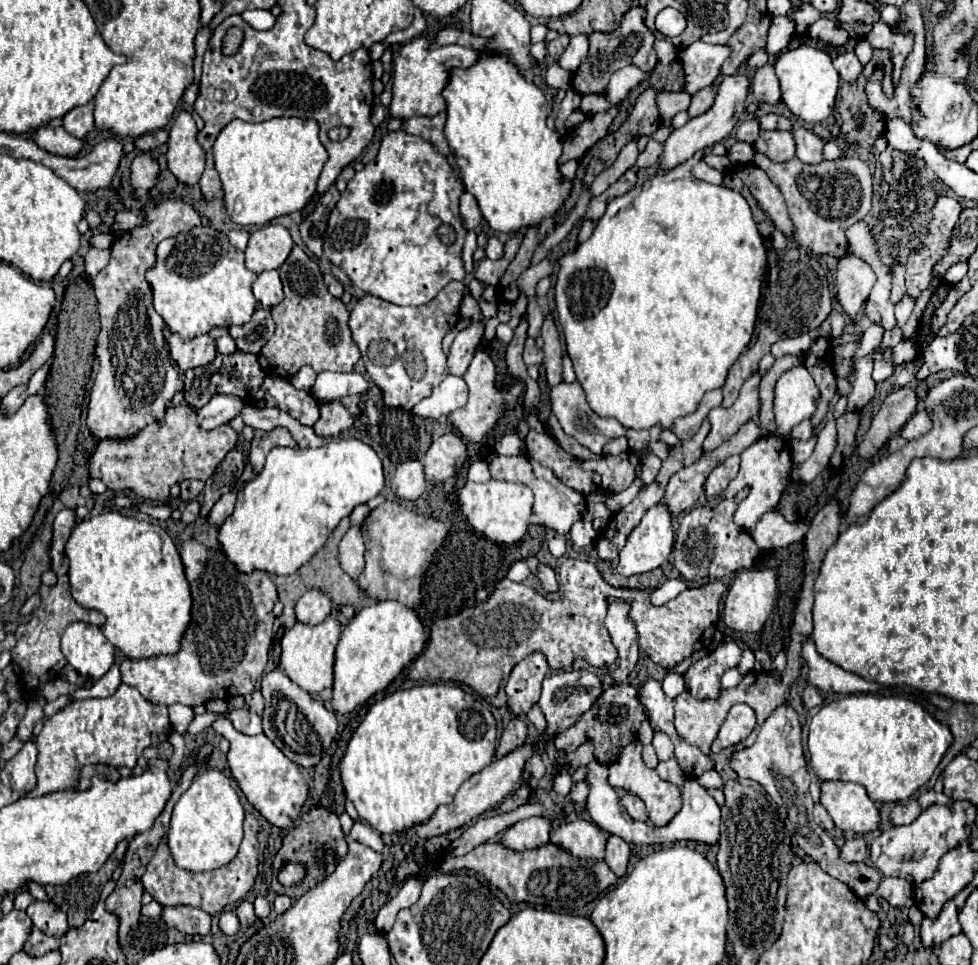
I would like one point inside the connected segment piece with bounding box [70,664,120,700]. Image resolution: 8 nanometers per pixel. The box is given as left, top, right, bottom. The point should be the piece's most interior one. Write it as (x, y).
(108, 684)

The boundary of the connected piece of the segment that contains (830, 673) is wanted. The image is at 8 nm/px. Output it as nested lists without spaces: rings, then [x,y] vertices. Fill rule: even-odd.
[[[806,638],[802,642],[802,658],[808,666],[808,680],[812,686],[824,690],[824,692],[836,692],[836,694],[860,694],[860,692],[880,692],[888,686],[882,686],[872,680],[864,680],[858,674],[846,672],[840,666],[832,664],[830,660],[822,658],[812,638]]]

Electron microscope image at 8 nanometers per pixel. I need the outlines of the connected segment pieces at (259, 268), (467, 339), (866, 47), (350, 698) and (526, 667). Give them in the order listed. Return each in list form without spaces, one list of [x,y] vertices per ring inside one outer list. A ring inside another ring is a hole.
[[[268,224],[250,234],[246,254],[246,268],[260,274],[264,270],[276,270],[284,264],[294,242],[284,226]]]
[[[470,322],[468,328],[460,330],[452,350],[448,354],[448,372],[456,374],[456,376],[464,376],[476,348],[480,346],[484,336],[484,322]]]
[[[860,38],[856,42],[856,56],[858,56],[858,60],[862,64],[866,64],[872,58],[872,46],[870,46],[870,42],[866,38]]]
[[[382,600],[362,608],[342,630],[336,648],[332,708],[340,714],[348,714],[365,705],[368,698],[384,690],[402,668],[424,650],[424,644],[424,626],[412,608],[396,600]]]
[[[540,652],[528,654],[524,660],[520,660],[508,682],[506,682],[506,696],[508,706],[516,716],[524,716],[532,704],[540,698],[540,686],[546,674],[550,672],[550,666],[546,662],[546,656]]]

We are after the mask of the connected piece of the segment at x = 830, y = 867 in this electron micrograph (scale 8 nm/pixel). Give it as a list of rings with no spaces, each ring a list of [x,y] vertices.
[[[788,700],[782,706],[778,706],[770,714],[770,718],[762,724],[756,742],[750,748],[736,752],[736,756],[732,758],[732,768],[736,770],[738,776],[752,778],[752,780],[756,780],[764,786],[766,794],[776,802],[780,812],[786,812],[786,820],[784,820],[786,830],[792,832],[798,846],[814,862],[818,862],[824,872],[842,880],[858,898],[866,898],[868,894],[876,892],[882,874],[876,872],[876,868],[872,868],[864,862],[848,864],[848,862],[840,860],[840,856],[838,856],[840,850],[836,848],[832,836],[814,822],[814,818],[812,818],[812,798],[808,794],[810,776],[808,776],[808,770],[806,770],[806,758],[804,758],[800,734],[802,734],[802,730],[800,730],[798,712],[792,708],[792,704]]]

